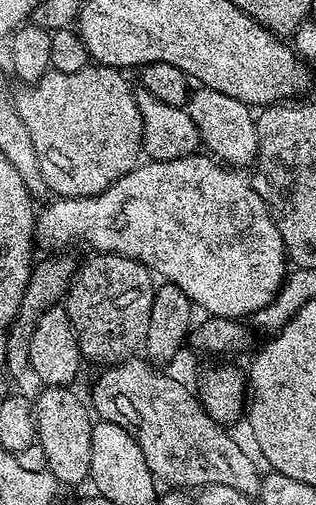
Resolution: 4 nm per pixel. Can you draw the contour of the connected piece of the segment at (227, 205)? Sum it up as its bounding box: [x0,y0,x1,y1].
[35,152,289,320]

